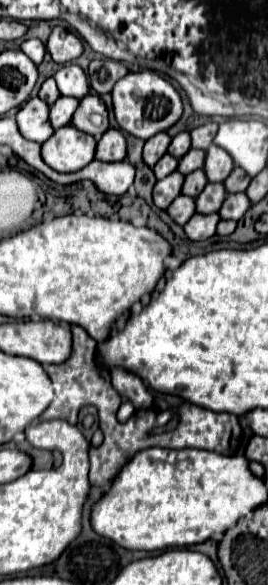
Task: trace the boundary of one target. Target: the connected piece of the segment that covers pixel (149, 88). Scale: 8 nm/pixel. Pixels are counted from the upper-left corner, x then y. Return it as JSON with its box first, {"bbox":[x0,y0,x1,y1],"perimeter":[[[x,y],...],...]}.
{"bbox":[112,69,184,141],"perimeter":[[[150,69],[140,73],[128,73],[126,77],[122,77],[112,89],[112,101],[120,129],[144,141],[160,131],[168,131],[184,113],[180,91],[160,73]]]}

